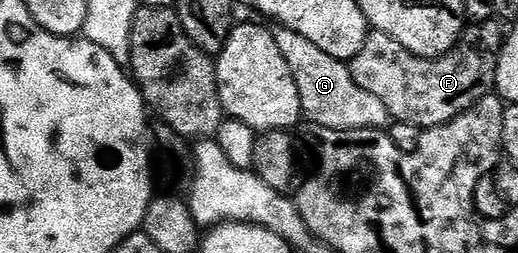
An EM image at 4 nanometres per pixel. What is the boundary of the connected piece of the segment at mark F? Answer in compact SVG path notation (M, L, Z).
M489 20L472 24L460 35L460 41L438 58L419 58L381 30L372 30L362 48L350 60L352 78L370 96L382 100L385 111L396 122L427 128L445 125L488 96L496 80L496 59L502 45L502 33Z

